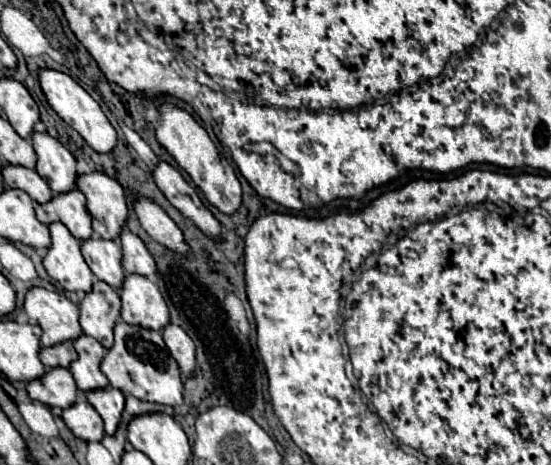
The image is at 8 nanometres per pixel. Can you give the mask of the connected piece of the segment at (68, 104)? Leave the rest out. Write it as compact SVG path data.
M40 70L40 84L42 84L42 90L50 102L50 106L56 110L56 114L66 122L70 124L84 140L86 144L98 152L98 154L108 154L114 150L116 142L118 142L118 136L116 136L116 130L114 126L108 122L106 114L102 112L102 108L98 106L98 102L82 88L78 86L68 74L64 72L56 72L56 70Z

